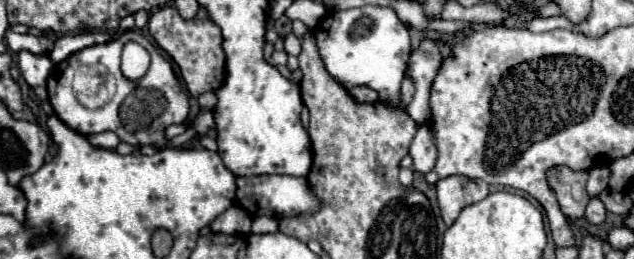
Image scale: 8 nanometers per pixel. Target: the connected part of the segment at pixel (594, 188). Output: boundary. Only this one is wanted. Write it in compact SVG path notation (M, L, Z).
M607 166L603 168L593 168L589 172L589 182L587 182L587 192L589 196L597 196L599 192L603 192L607 188L607 180L611 178L611 170Z

